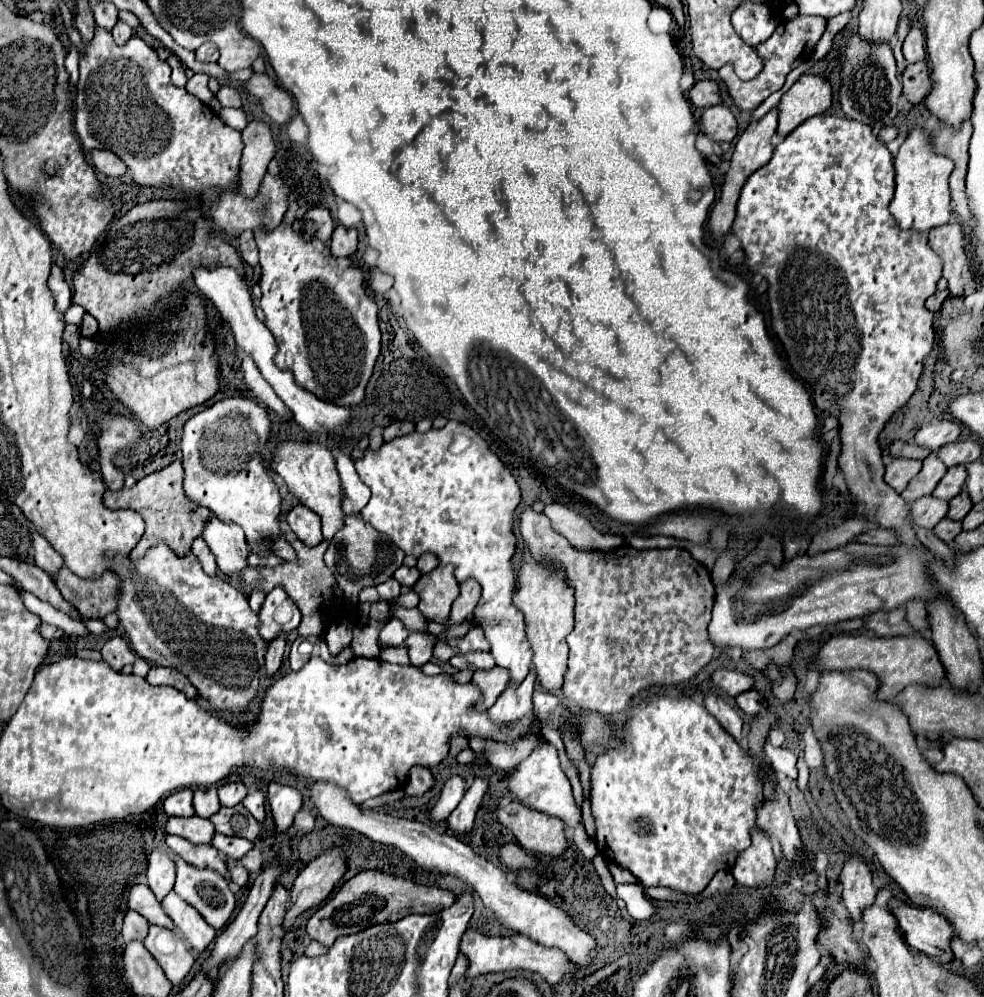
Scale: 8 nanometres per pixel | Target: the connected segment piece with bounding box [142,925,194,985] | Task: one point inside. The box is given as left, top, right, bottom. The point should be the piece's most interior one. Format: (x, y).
(165, 945)

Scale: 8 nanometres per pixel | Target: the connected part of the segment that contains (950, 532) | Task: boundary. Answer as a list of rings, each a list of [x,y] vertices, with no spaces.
[[[942,519],[936,527],[934,527],[934,533],[950,545],[950,541],[954,541],[954,537],[962,531],[962,521],[952,521],[952,519]]]

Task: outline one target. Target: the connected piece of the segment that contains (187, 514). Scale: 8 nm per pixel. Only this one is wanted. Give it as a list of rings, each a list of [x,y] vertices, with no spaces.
[[[174,461],[168,467],[142,477],[130,489],[128,487],[122,487],[120,491],[106,489],[104,505],[108,509],[134,509],[142,515],[142,519],[146,523],[146,533],[142,535],[138,545],[130,551],[132,561],[142,559],[150,547],[156,547],[156,543],[166,543],[176,555],[184,557],[184,555],[190,553],[192,541],[202,535],[202,531],[204,531],[208,519],[212,517],[212,513],[206,507],[196,505],[194,501],[190,501],[184,495],[182,479],[184,479],[182,463]]]

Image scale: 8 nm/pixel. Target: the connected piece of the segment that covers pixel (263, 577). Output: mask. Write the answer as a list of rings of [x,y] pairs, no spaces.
[[[282,523],[284,527],[284,535],[286,539],[292,543],[292,547],[296,549],[296,555],[298,555],[298,561],[296,563],[284,563],[280,567],[248,567],[242,575],[242,581],[246,583],[246,593],[250,593],[254,587],[260,587],[264,593],[268,593],[272,587],[276,585],[282,585],[284,591],[294,599],[294,603],[300,607],[302,611],[302,621],[298,625],[298,633],[302,637],[310,637],[310,635],[324,635],[324,629],[326,629],[326,623],[324,623],[324,605],[334,605],[334,597],[336,597],[336,603],[342,601],[342,591],[338,589],[336,581],[334,581],[334,575],[326,569],[324,565],[324,551],[328,549],[328,541],[324,539],[322,543],[318,543],[316,547],[308,547],[306,543],[302,543],[288,527],[286,523]]]

